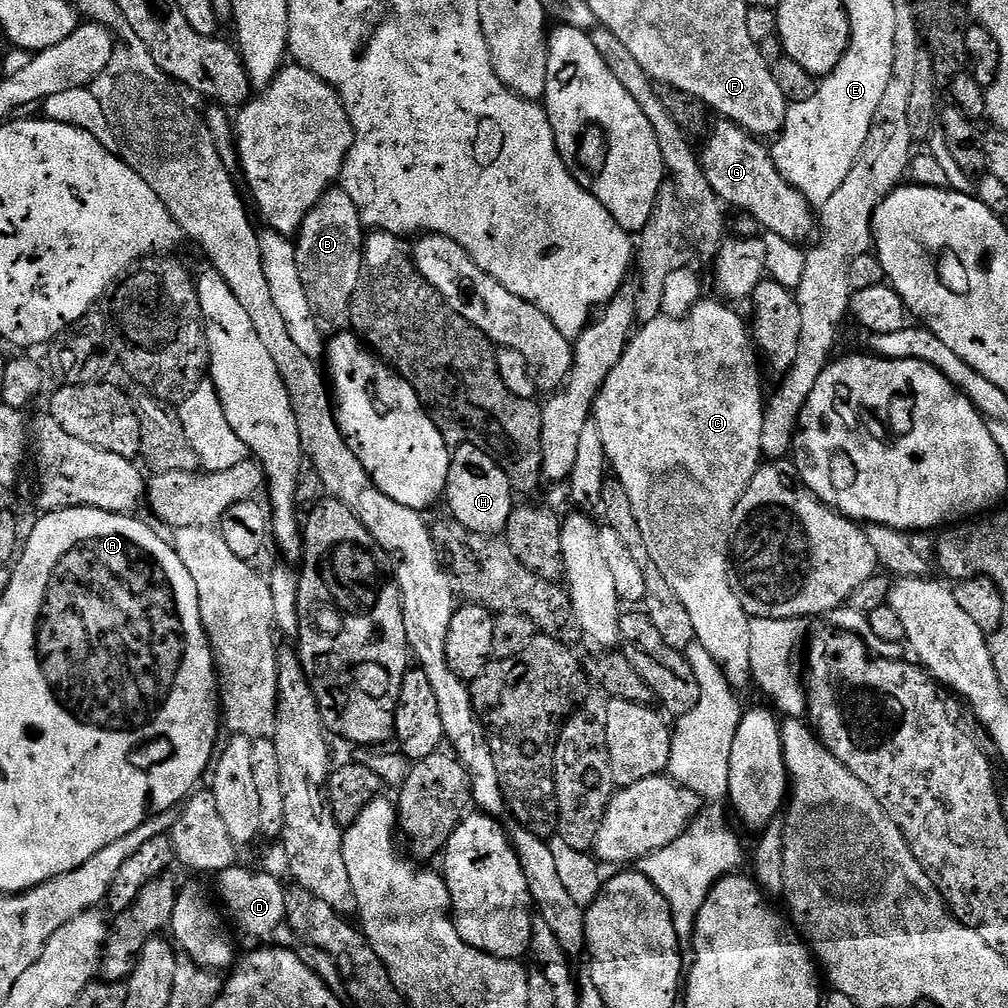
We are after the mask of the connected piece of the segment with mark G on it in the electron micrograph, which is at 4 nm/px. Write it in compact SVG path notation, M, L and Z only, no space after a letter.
M730 120L717 121L707 137L708 145L699 153L714 194L721 196L725 205L741 208L746 215L753 216L765 233L773 232L795 244L807 245L818 228L817 213L807 198L786 182L772 160L771 151L764 149L757 137Z

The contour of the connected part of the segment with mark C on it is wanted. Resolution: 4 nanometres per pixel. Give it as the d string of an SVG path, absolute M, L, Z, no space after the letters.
M709 298L701 299L700 303L694 306L694 310L690 310L688 316L683 316L682 319L670 318L661 314L656 320L645 323L643 327L639 329L633 335L632 339L628 341L626 350L622 354L622 358L618 362L618 366L614 366L614 370L610 370L610 378L606 378L606 382L602 386L602 390L598 394L596 399L596 406L594 409L594 418L598 422L598 428L602 430L602 446L604 447L604 455L607 463L614 471L615 479L622 482L622 486L626 486L626 495L630 497L630 506L634 506L634 518L638 518L638 530L642 530L642 538L646 541L646 550L650 550L650 558L654 558L654 566L658 566L658 570L662 570L662 578L666 578L666 582L670 582L670 586L674 590L674 594L678 594L678 598L682 602L682 606L686 606L686 610L690 613L690 618L694 621L694 634L696 635L695 643L700 644L706 650L710 650L712 657L718 662L720 667L729 680L732 681L733 685L737 689L743 690L744 687L751 685L752 672L750 664L750 624L751 619L748 615L747 610L742 606L742 602L738 602L738 594L732 592L730 586L730 574L728 569L730 567L730 545L732 543L732 519L734 518L734 510L738 506L738 502L742 498L742 494L746 494L746 486L750 486L750 482L754 478L754 474L762 467L762 457L760 451L762 450L762 422L764 421L764 410L766 407L766 394L764 396L764 388L760 385L760 364L756 361L758 357L758 348L754 343L754 337L750 331L749 325L735 312L732 307L727 303L719 304L716 300L708 300Z

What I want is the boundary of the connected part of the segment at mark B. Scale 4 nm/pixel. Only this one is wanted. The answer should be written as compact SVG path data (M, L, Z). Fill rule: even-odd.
M334 186L320 199L318 206L314 206L295 241L306 298L310 298L310 306L316 311L317 317L325 325L333 324L333 329L349 327L352 299L360 289L364 275L365 239L366 229L360 221L358 206L354 206L350 194L346 194L343 187Z

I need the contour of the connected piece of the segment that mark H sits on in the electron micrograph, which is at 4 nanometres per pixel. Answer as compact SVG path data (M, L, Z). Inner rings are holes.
M469 444L459 445L452 452L446 501L451 519L483 536L500 536L510 522L514 507L514 489L510 478L502 470L499 460L488 451Z

